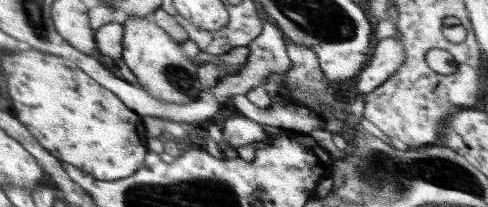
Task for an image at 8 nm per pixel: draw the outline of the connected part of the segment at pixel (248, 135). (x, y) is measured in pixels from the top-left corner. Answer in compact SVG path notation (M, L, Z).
M239 113L235 118L226 120L222 130L222 140L235 150L239 146L262 141L266 138L266 132L262 125L254 120L245 118Z

